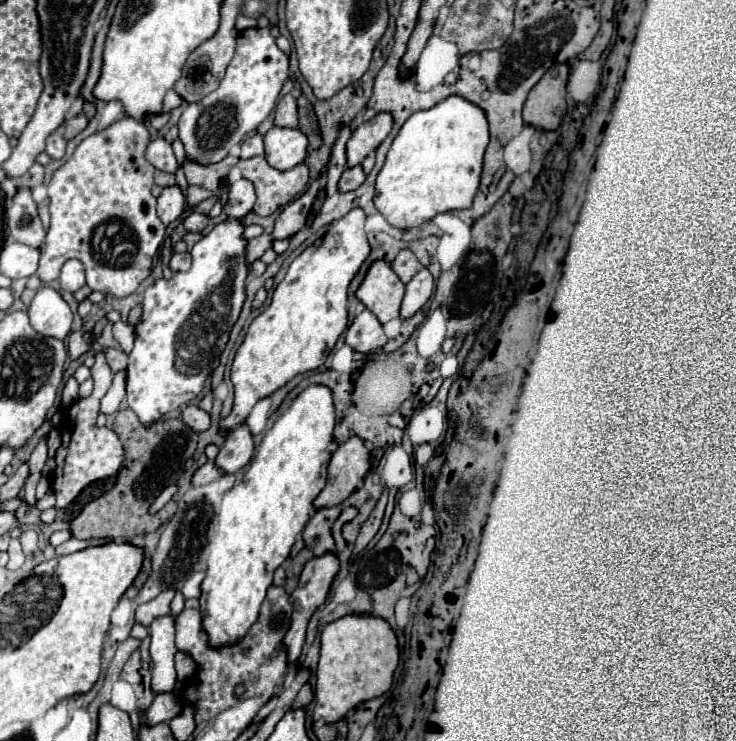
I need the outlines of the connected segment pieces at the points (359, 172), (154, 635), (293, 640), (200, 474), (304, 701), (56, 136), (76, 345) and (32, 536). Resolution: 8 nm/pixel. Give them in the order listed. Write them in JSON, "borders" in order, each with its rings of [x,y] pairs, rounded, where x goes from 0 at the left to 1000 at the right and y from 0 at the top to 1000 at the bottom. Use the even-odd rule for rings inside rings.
{"borders":[[[[485,223],[485,225],[471,225],[469,233],[466,233],[463,242],[461,242],[461,258],[469,260],[469,258],[485,255],[485,252],[496,244],[496,239],[499,239],[499,236],[496,236],[496,231],[493,231],[490,223]]],[[[232,830],[213,833],[205,841],[205,889],[208,889],[208,919],[205,927],[211,935],[235,933],[240,908],[238,908],[238,838]]],[[[439,746],[439,749],[433,749],[433,752],[425,752],[425,754],[412,765],[406,789],[404,789],[404,795],[401,795],[398,803],[395,803],[404,816],[401,816],[401,825],[398,825],[395,846],[393,846],[390,857],[387,857],[387,870],[390,870],[390,879],[393,879],[393,884],[390,884],[393,895],[401,892],[401,889],[409,884],[409,873],[412,873],[412,868],[414,868],[417,841],[420,841],[423,830],[425,830],[436,816],[442,816],[444,803],[447,803],[447,798],[450,798],[450,787],[452,787],[452,781],[455,781],[458,773],[461,773],[461,754],[458,754],[458,749],[452,749],[452,746]]],[[[281,622],[279,628],[273,628],[273,630],[262,638],[262,655],[281,655],[281,652],[298,646],[300,638],[303,638],[303,636],[300,636],[289,622]]],[[[412,924],[412,930],[406,933],[406,938],[404,938],[401,949],[398,949],[398,960],[417,954],[417,951],[423,949],[423,943],[425,943],[425,933],[423,933],[423,927],[420,927],[420,924]]],[[[72,177],[67,185],[64,185],[64,198],[61,204],[67,206],[69,215],[83,215],[88,209],[88,185],[86,179],[80,177]]],[[[99,447],[91,457],[91,471],[94,471],[94,479],[96,484],[105,484],[107,479],[113,479],[115,474],[121,474],[121,466],[118,460],[113,457],[113,449],[110,447]]],[[[34,714],[34,717],[29,719],[26,730],[29,730],[34,746],[45,746],[45,744],[50,744],[50,717],[45,717],[45,714]]]]}

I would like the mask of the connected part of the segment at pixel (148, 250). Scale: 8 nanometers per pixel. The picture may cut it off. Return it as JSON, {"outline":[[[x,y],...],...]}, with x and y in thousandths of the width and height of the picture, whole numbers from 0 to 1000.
{"outline":[[[167,158],[148,169],[140,177],[132,177],[115,185],[96,215],[83,223],[67,250],[67,287],[69,287],[69,306],[61,320],[61,331],[56,333],[56,350],[50,374],[58,382],[67,382],[80,374],[80,363],[91,350],[107,350],[115,358],[118,385],[124,393],[137,393],[140,398],[151,398],[156,404],[167,404],[178,398],[194,377],[205,371],[208,347],[224,323],[224,304],[213,293],[211,285],[211,266],[205,263],[208,233],[211,225],[197,215],[197,201],[202,196],[202,177],[194,166]]]}

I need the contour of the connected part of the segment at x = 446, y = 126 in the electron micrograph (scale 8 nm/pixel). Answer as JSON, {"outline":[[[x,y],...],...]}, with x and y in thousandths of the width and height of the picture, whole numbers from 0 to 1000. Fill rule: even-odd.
{"outline":[[[607,131],[596,142],[561,152],[537,185],[510,247],[510,279],[537,309],[561,309],[591,290],[637,282],[651,252],[664,174],[656,150],[629,131]]]}

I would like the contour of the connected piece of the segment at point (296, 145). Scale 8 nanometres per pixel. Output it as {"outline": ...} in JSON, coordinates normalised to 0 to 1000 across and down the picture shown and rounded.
{"outline":[[[371,171],[360,179],[360,212],[379,231],[398,228],[417,212],[417,185],[406,174]]]}

